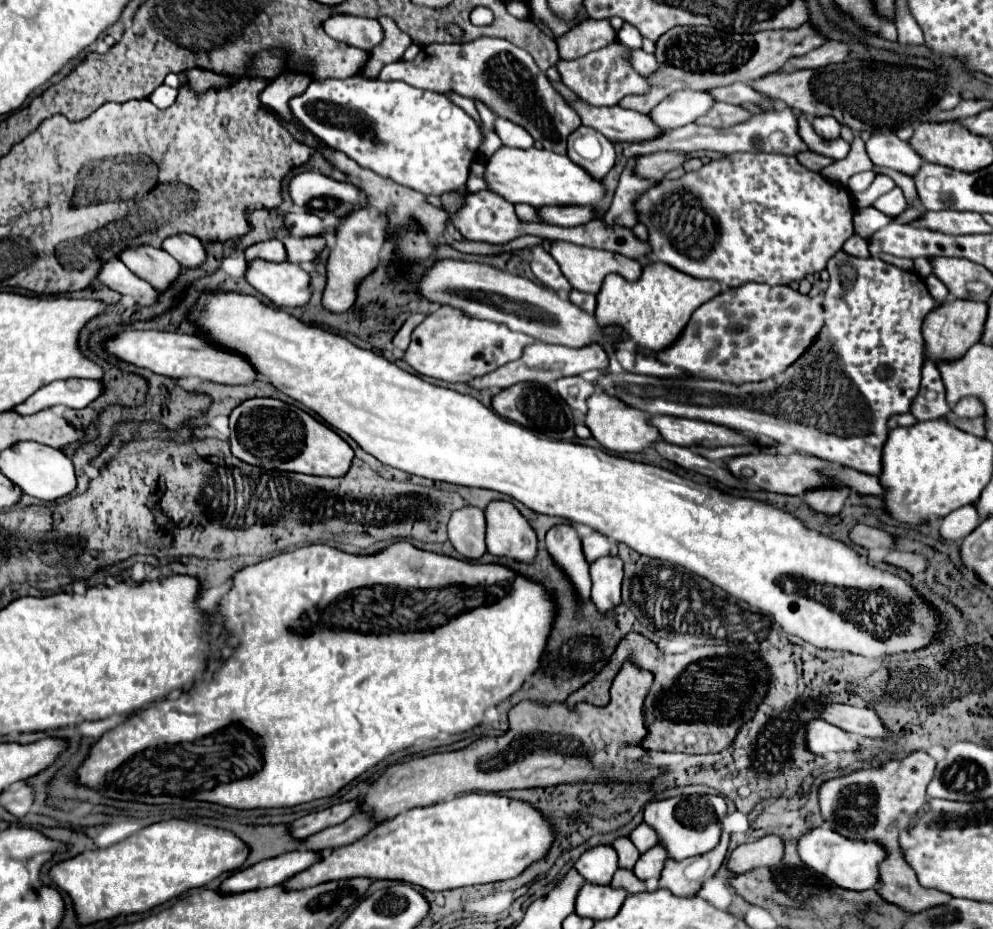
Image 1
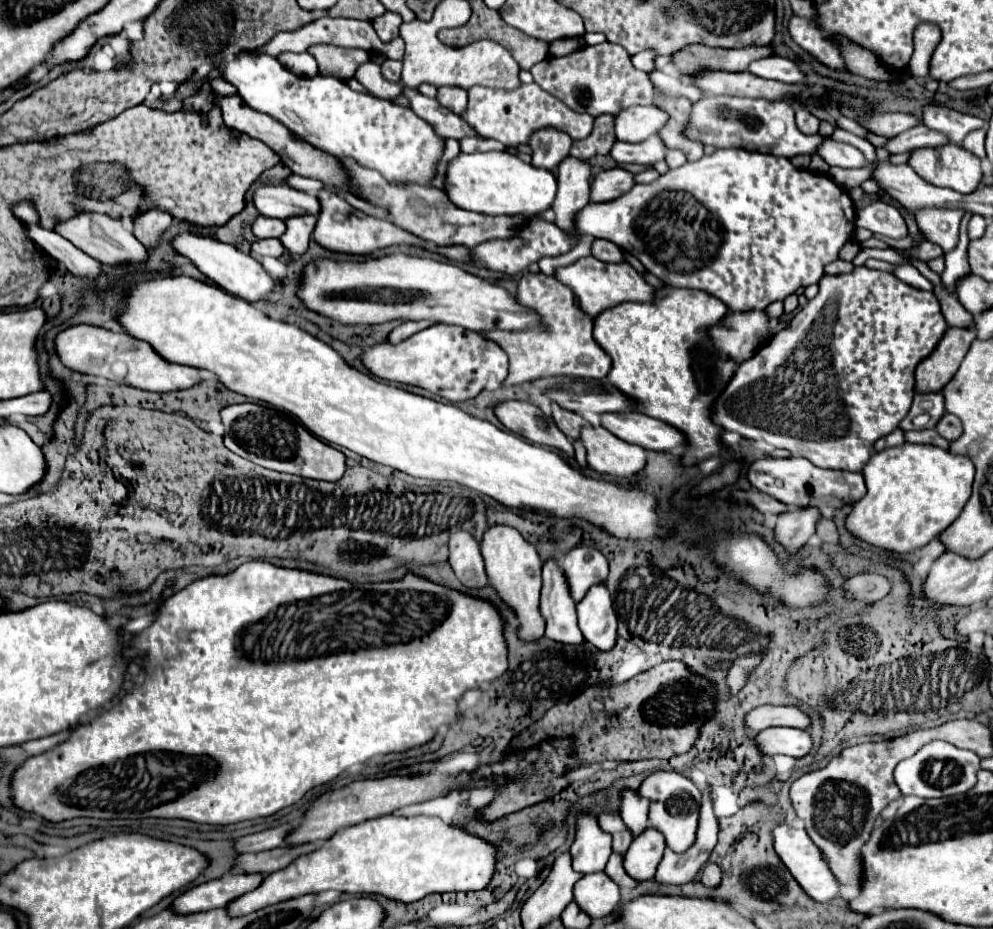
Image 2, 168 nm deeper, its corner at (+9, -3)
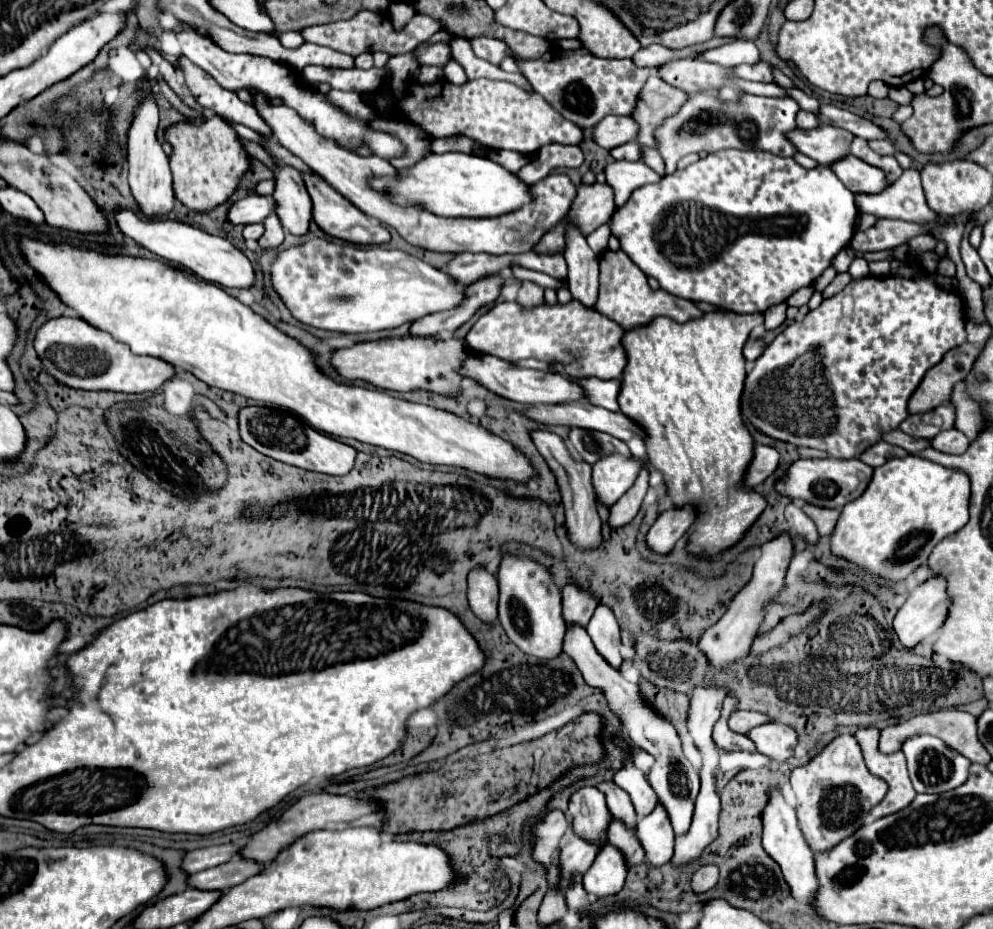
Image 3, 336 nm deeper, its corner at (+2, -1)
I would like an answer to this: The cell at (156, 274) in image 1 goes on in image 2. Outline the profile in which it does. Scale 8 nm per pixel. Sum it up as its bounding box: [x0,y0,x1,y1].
[54,213,146,265]

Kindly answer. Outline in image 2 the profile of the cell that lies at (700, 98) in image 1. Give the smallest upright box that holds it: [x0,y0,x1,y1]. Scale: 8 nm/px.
[614,105,666,143]

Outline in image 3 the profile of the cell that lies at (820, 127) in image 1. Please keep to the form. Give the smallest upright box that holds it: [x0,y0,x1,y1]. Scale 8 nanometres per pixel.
[797,111,819,129]

